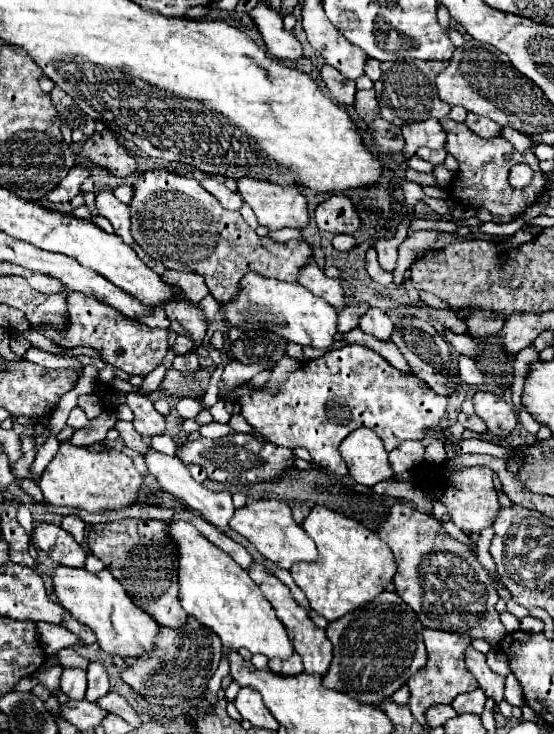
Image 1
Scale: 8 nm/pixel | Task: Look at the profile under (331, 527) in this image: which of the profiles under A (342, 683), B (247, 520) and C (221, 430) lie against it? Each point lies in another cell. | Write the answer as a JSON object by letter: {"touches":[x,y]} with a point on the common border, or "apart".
{"A":{"touches":[358,607]},"B":{"touches":[315,546]},"C":"apart"}

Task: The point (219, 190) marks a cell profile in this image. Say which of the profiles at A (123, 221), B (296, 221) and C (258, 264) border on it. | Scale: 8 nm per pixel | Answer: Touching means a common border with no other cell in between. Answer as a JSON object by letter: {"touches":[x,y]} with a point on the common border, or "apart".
{"A":"apart","B":{"touches":[240,197]},"C":{"touches":[217,199]}}

